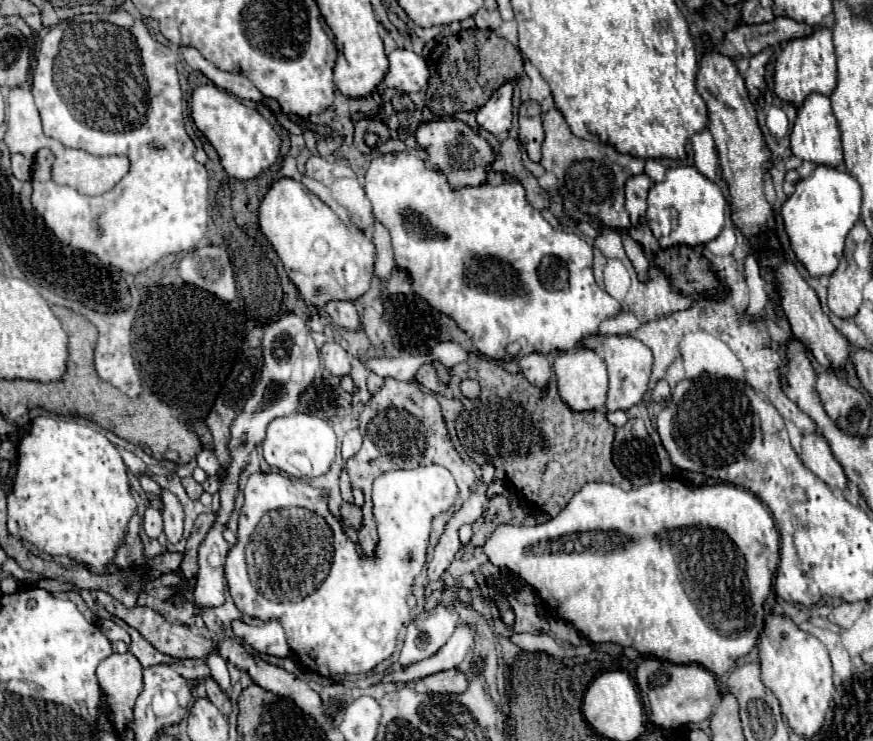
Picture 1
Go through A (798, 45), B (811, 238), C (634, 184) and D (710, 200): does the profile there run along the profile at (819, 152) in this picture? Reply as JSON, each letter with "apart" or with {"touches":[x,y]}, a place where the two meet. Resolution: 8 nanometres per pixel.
{"A":{"touches":[809,94]},"B":{"touches":[826,164]},"C":"apart","D":"apart"}

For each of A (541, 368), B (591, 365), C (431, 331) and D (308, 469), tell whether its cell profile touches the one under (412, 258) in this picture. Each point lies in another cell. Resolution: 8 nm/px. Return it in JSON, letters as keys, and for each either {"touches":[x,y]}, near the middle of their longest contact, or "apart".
{"A":{"touches":[534,352]},"B":{"touches":[566,350]},"C":{"touches":[444,314]},"D":"apart"}

